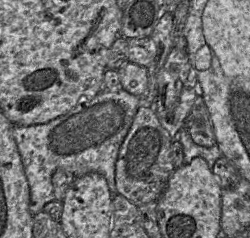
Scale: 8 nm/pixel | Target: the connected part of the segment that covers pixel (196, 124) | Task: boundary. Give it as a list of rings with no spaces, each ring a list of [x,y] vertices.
[[[200,95],[196,97],[183,128],[197,145],[212,147],[217,144],[209,110]]]

